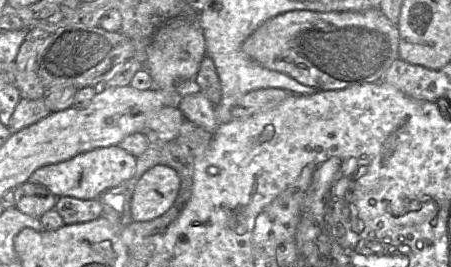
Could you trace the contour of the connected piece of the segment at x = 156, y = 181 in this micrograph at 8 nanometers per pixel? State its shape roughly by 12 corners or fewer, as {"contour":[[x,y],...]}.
{"contour":[[173,168],[146,171],[133,193],[133,221],[165,214],[176,201]]}

